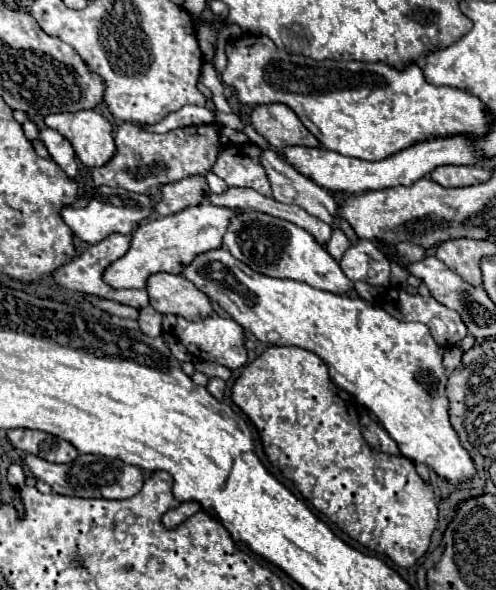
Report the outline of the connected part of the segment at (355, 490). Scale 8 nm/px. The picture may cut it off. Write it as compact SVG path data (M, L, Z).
M272 346L254 362L246 364L232 388L232 400L258 428L268 460L296 484L298 492L310 500L318 512L328 516L352 540L406 568L424 556L438 522L432 486L422 482L408 458L380 454L366 444L360 432L358 402L330 380L328 366L322 358L304 348Z

